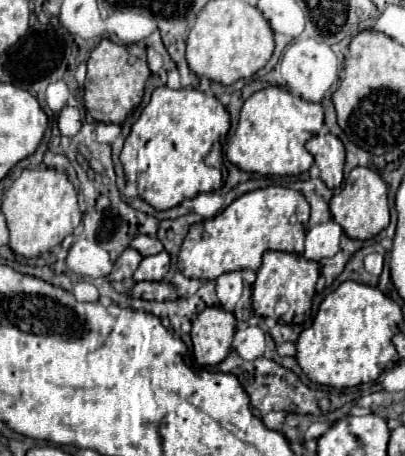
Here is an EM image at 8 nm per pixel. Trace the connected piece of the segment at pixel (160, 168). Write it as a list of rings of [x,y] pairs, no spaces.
[[[161,85],[153,91],[149,105],[141,111],[139,119],[131,127],[129,137],[125,139],[125,147],[121,151],[125,177],[129,183],[137,187],[139,195],[157,211],[171,209],[179,205],[183,199],[191,199],[203,191],[217,191],[224,185],[223,175],[220,169],[209,167],[205,163],[205,157],[209,155],[215,141],[219,141],[221,137],[225,139],[227,131],[229,131],[229,113],[215,95],[203,93],[199,89],[175,91],[169,89],[167,85]]]

